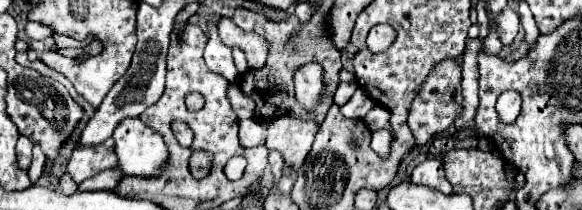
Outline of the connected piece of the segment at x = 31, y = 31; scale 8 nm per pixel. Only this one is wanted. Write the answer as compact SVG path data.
M28 22L24 30L26 30L26 36L32 38L32 40L48 40L52 36L46 26L42 26L42 24L38 26L36 22Z

